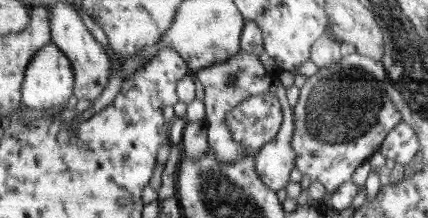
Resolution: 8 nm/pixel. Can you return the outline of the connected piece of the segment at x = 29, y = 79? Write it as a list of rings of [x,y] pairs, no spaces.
[[[50,42],[42,47],[38,54],[32,58],[27,68],[26,78],[22,84],[23,106],[26,108],[43,111],[54,106],[65,104],[73,100],[75,95],[75,70],[70,58],[58,47]]]

